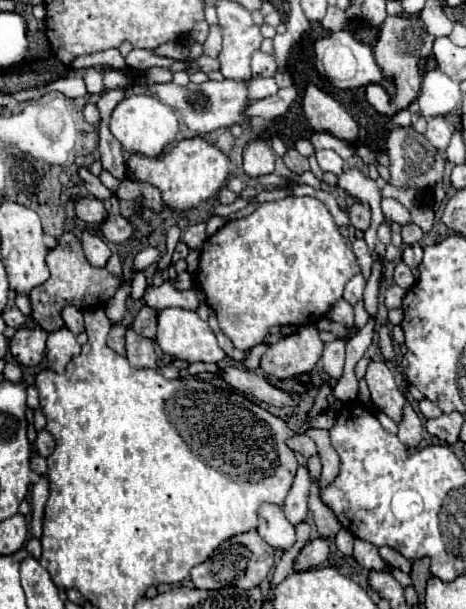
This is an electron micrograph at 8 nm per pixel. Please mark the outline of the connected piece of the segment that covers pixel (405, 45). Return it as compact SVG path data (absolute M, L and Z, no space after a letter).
M386 16L382 30L380 30L380 40L374 46L374 58L376 64L382 70L382 76L392 82L392 90L386 88L366 88L366 100L380 112L380 114L396 114L412 100L418 98L420 94L420 72L418 72L418 60L426 58L432 52L432 42L434 36L426 32L424 24L420 18L404 18L404 16Z

